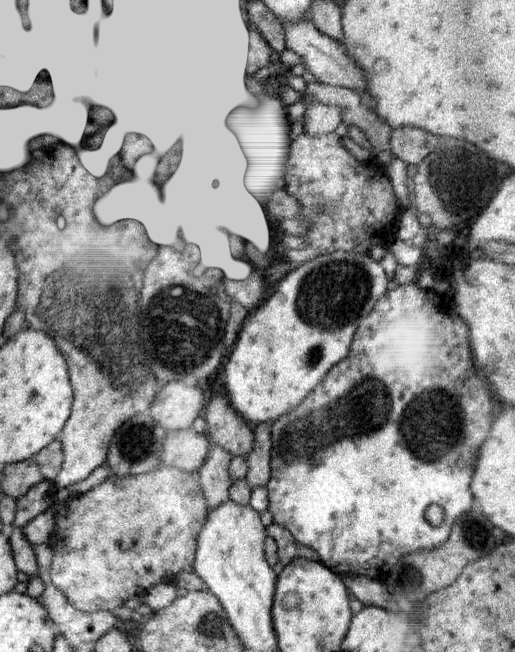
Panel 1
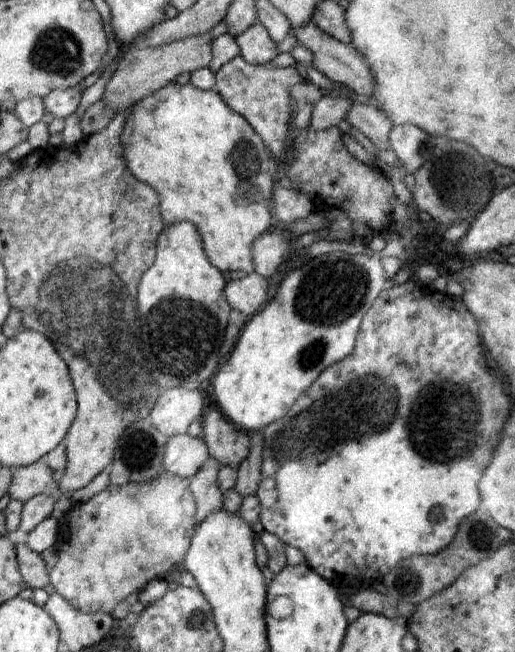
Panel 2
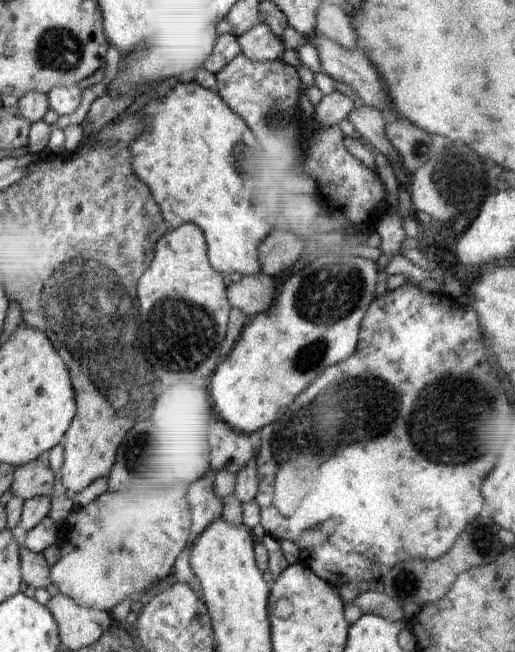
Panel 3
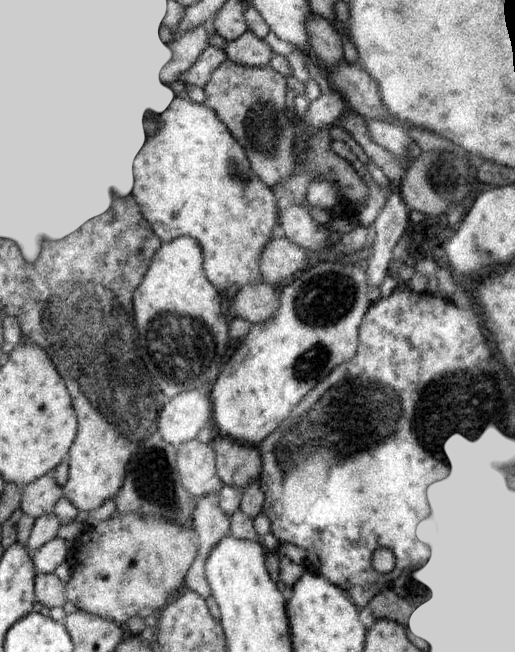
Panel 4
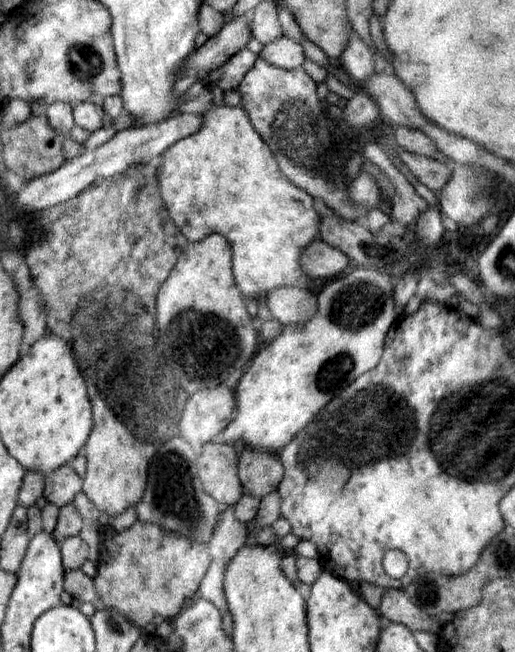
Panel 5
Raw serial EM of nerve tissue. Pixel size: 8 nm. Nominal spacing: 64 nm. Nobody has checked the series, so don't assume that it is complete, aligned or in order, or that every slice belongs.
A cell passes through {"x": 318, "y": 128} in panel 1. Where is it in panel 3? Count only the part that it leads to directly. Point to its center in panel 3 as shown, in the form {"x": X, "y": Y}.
{"x": 333, "y": 109}

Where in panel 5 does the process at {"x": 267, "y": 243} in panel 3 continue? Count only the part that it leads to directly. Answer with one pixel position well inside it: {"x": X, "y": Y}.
{"x": 327, "y": 263}

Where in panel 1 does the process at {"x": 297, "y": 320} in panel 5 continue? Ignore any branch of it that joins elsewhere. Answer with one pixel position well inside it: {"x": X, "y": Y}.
{"x": 246, "y": 289}

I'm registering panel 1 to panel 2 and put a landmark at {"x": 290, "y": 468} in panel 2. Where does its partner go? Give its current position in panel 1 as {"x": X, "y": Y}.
{"x": 294, "y": 466}

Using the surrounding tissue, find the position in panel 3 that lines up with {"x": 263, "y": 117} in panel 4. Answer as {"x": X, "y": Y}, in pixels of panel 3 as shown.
{"x": 276, "y": 109}

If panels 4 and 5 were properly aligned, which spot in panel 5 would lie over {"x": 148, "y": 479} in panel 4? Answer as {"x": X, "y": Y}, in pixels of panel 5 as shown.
{"x": 167, "y": 483}

